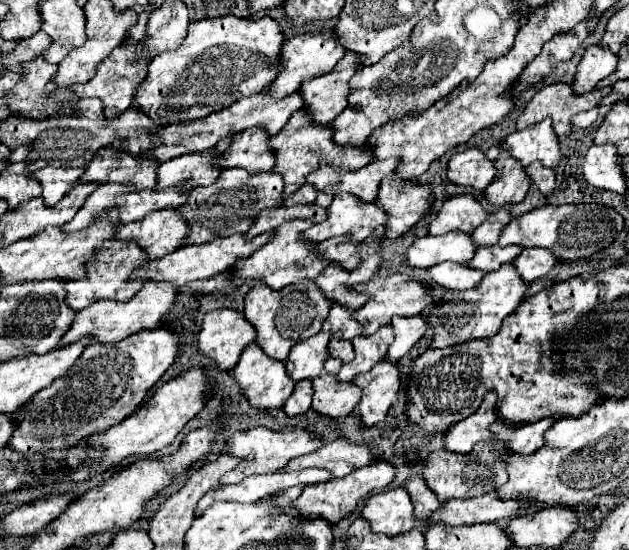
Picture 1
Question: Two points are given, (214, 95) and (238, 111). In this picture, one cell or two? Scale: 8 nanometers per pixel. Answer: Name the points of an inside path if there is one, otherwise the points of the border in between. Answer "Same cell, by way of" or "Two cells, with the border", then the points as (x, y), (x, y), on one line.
Two cells, with the border (166, 125), (204, 118), (213, 112), (227, 108), (227, 106), (236, 102), (237, 98), (249, 97), (265, 90)

